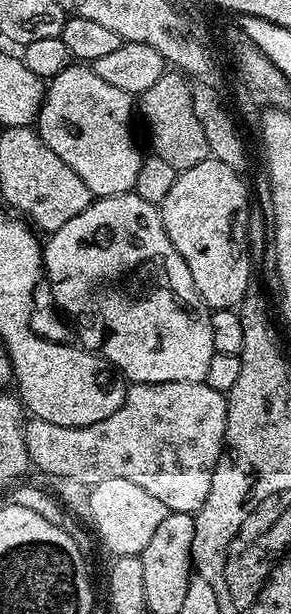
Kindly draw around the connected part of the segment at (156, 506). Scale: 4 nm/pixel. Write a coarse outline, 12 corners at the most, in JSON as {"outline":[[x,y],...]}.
{"outline":[[128,479],[90,491],[93,532],[119,557],[148,547],[167,509]]}

